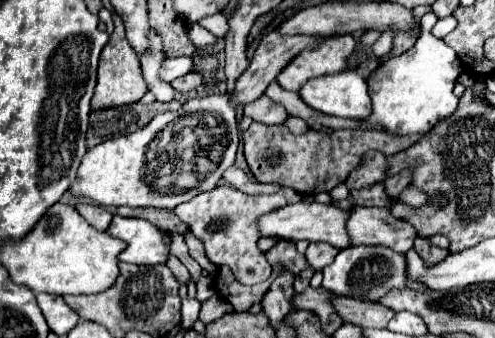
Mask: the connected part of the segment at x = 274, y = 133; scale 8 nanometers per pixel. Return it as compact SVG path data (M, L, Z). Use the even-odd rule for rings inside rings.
M251 123L247 131L243 131L243 145L245 145L245 159L249 163L251 173L259 183L281 183L283 187L291 187L301 195L315 195L321 191L331 191L339 183L343 183L353 169L361 163L363 153L377 149L385 155L395 155L407 147L411 147L419 137L387 137L383 131L365 131L365 129L339 129L333 133L325 131L315 131L307 129L301 135L293 135L285 125L261 125L261 123Z

